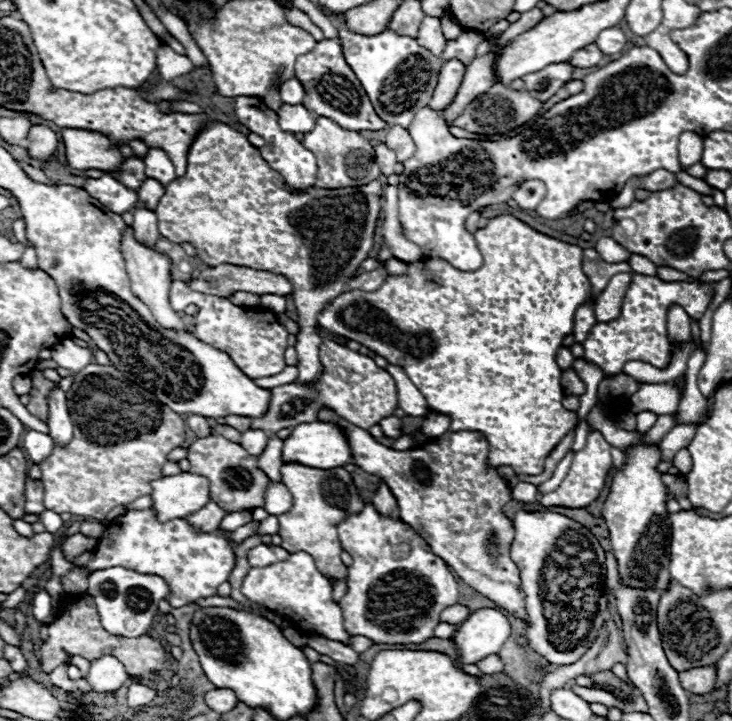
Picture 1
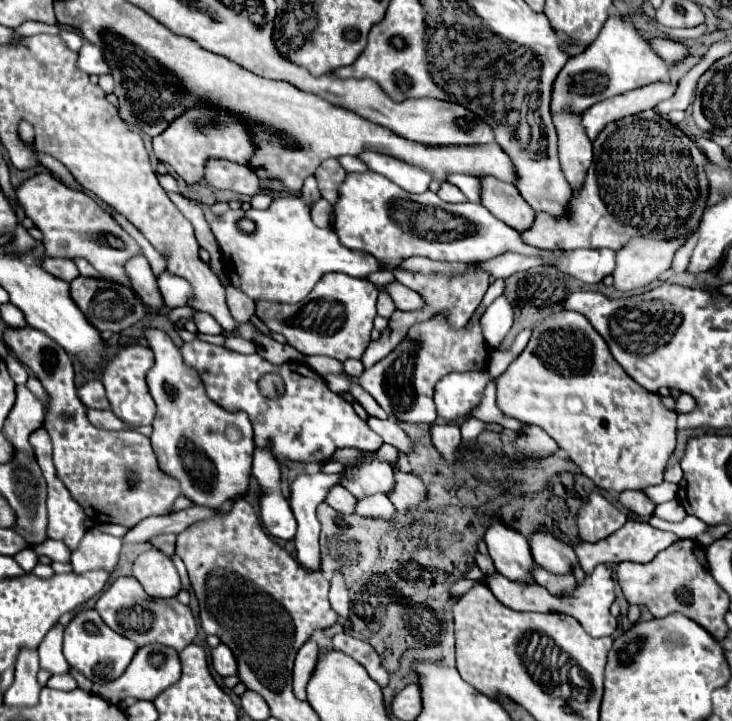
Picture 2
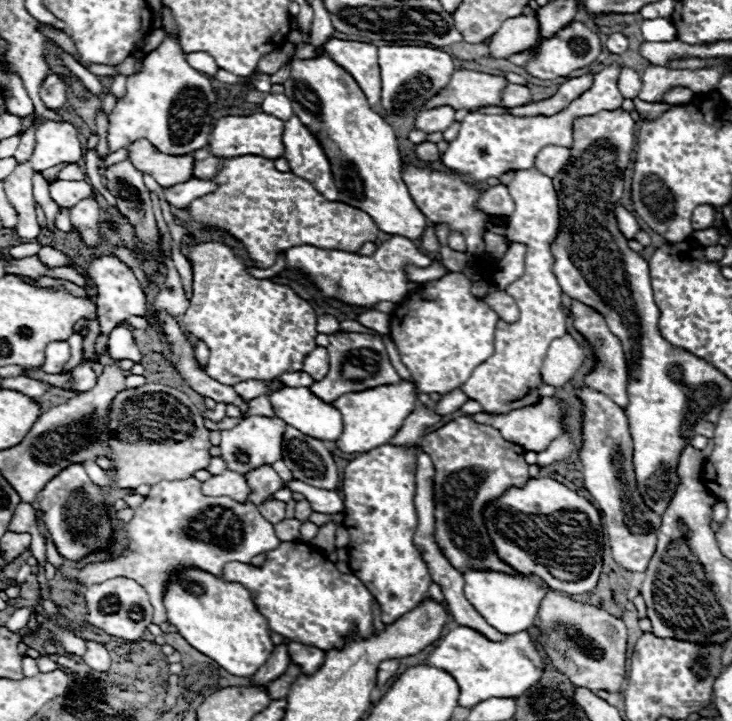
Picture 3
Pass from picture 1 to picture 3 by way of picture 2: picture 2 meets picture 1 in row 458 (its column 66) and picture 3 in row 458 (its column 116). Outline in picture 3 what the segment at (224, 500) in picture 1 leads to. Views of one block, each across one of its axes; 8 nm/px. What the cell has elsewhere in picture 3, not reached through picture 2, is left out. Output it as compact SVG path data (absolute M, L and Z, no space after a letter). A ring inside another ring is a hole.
M248 416L232 430L224 430L220 450L222 450L222 458L226 460L228 468L234 472L246 474L246 472L258 468L260 464L274 464L276 460L282 460L282 440L284 440L286 426L288 424L276 416L274 418Z

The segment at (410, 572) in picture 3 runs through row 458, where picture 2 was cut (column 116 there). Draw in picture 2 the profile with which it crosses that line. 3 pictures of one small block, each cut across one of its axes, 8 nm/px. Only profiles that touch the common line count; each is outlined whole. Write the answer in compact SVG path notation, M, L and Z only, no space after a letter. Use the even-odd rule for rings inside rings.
M130 344L124 346L122 350L118 350L104 366L100 372L100 380L106 388L106 398L110 402L110 410L128 426L138 428L138 426L146 426L152 424L154 414L156 414L156 404L148 392L146 386L146 372L152 368L154 364L154 354L150 348L142 346L142 344Z

